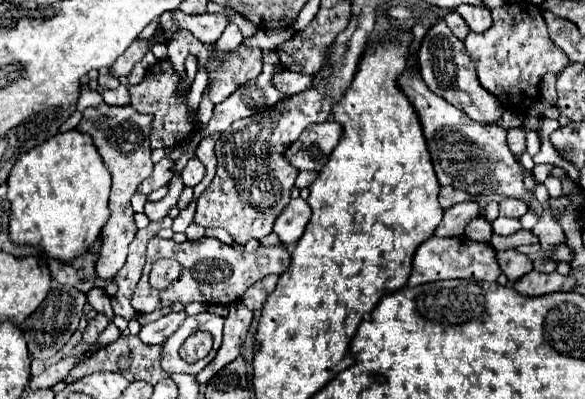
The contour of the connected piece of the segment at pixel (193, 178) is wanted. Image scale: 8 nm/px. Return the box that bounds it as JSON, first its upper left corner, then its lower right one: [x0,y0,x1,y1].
[182,158,206,186]

